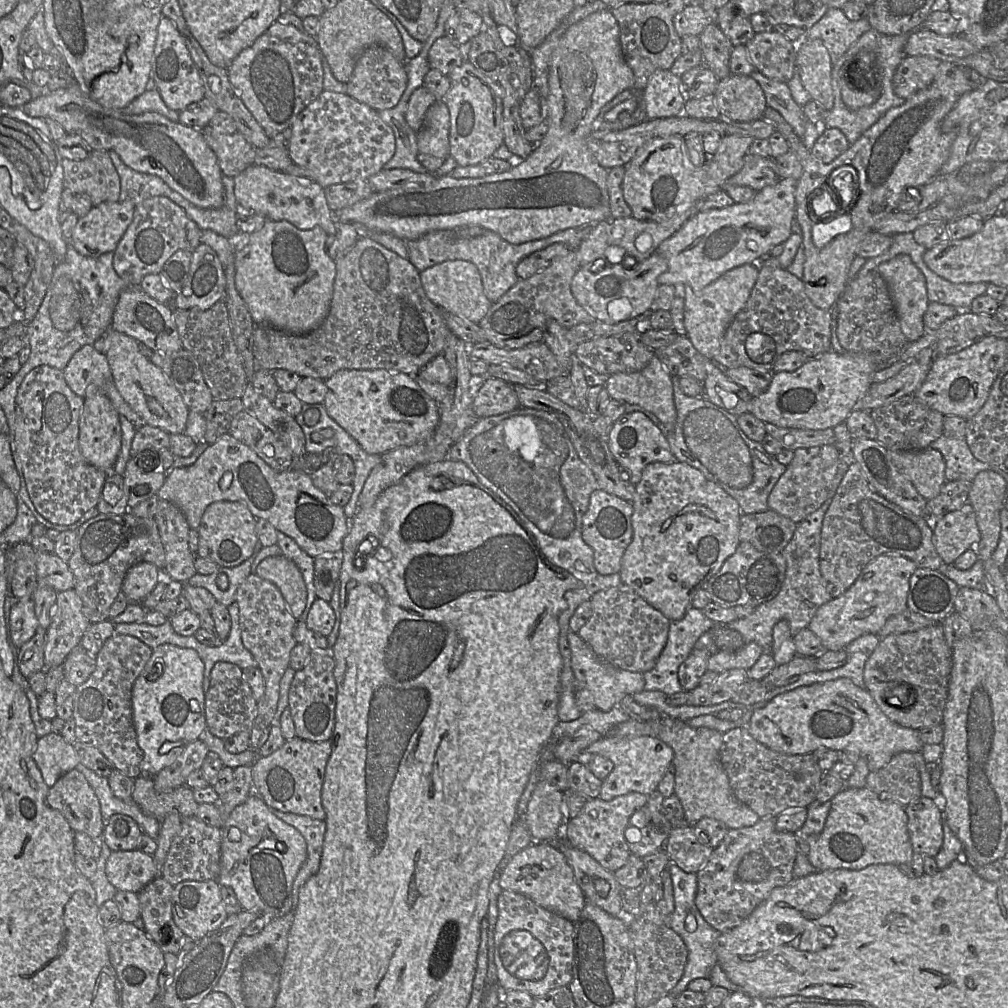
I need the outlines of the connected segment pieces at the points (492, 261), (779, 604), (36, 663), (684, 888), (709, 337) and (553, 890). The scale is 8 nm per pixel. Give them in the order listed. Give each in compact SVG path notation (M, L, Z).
M468 227L460 230L432 231L416 240L406 242L409 250L408 259L419 272L448 260L466 260L475 264L481 275L485 295L494 303L518 282L516 267L522 259L554 243L563 243L571 249L577 249L582 239L580 228L568 228L546 238L514 244L491 230Z
M839 461L839 468L826 501L819 509L797 523L792 539L782 552L786 560L786 573L779 593L773 599L755 607L754 611L747 617L726 624L742 635L744 644L754 642L762 648L763 653L772 654L773 627L777 622L780 620L788 621L790 633L794 638L801 629L809 626L820 606L833 599L826 588L826 582L820 571L821 531L824 516L848 468L848 465Z
M38 628L35 635L18 649L17 664L21 674L28 678L38 671L45 671L45 642L47 629Z
M670 863L668 869L671 874L675 908L671 915L670 927L681 936L687 949L688 960L684 973L671 991L673 997L678 997L683 991L688 989L689 983L697 978L709 978L710 972L717 963L717 954L715 951L716 941L721 932L714 929L701 915L695 905L697 893L697 874L686 873L675 863Z
M749 263L725 272L717 280L701 290L695 291L691 286L684 285L686 336L700 354L709 359L713 359L716 355L727 328L747 303L758 274L758 267L753 263Z
M533 842L512 857L500 876L500 885L532 899L538 905L576 922L586 904L574 871L565 855L553 843Z

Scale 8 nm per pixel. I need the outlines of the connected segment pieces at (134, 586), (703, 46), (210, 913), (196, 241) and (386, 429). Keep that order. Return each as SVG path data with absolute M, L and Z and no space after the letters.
M149 562L133 565L126 573L122 593L131 603L141 603L162 578L163 571Z
M710 23L700 34L700 50L703 63L709 67L719 80L728 77L730 56L733 49L731 41L715 23Z
M185 880L173 888L172 914L182 932L201 940L229 916L217 880Z
M154 196L150 197L146 200L144 200L142 203L138 204L136 206L135 212L134 212L134 218L127 228L126 232L124 233L123 237L121 238L120 242L118 243L118 246L116 250L114 251L114 258L113 258L113 267L116 273L120 278L122 278L124 281L128 282L133 287L140 287L142 279L148 275L148 274L161 274L162 268L165 264L165 262L178 250L188 250L193 252L201 243L200 237L202 234L202 230L200 227L191 220L183 208L181 208L179 205L174 203L172 200L165 196Z
M343 369L324 380L327 393L323 405L328 415L347 431L368 454L382 455L402 446L429 439L440 419L439 406L416 383L414 376L386 369Z

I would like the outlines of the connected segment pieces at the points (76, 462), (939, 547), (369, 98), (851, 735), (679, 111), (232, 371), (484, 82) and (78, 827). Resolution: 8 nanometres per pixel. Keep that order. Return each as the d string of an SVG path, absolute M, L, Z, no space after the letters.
M41 365L32 369L20 384L15 405L15 443L17 453L22 463L22 470L27 490L36 510L47 520L54 524L68 525L77 522L88 510L97 506L107 474L90 465L83 458L79 446L79 420L84 399L75 394L66 383L63 371L49 365Z
M970 503L944 516L931 520L934 545L943 565L954 565L955 560L981 540L976 515Z
M371 45L359 55L353 73L346 84L346 94L377 111L395 107L407 85L405 63L385 47Z
M838 678L799 686L794 690L775 696L763 707L754 710L748 730L755 740L771 750L783 754L808 754L819 748L836 751L858 749L872 772L887 765L895 754L920 752L924 745L919 737L918 730L903 727L891 721L879 708L869 691L866 688L856 686L849 678Z
M670 70L654 71L641 96L647 119L684 115L687 98L682 89L681 77Z
M220 300L207 310L172 308L172 317L183 348L198 360L212 397L216 400L242 398L248 381L233 339L225 302Z
M468 60L448 74L451 87L443 101L450 113L449 146L458 166L478 165L504 143L503 98L504 89L480 72Z
M74 768L49 788L46 802L60 812L74 831L102 839L104 822L99 800L85 776Z

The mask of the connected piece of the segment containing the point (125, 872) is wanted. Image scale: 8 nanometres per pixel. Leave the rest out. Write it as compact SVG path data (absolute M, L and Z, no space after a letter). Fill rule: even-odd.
M139 849L112 851L106 862L106 875L118 891L139 893L157 877L153 855Z

